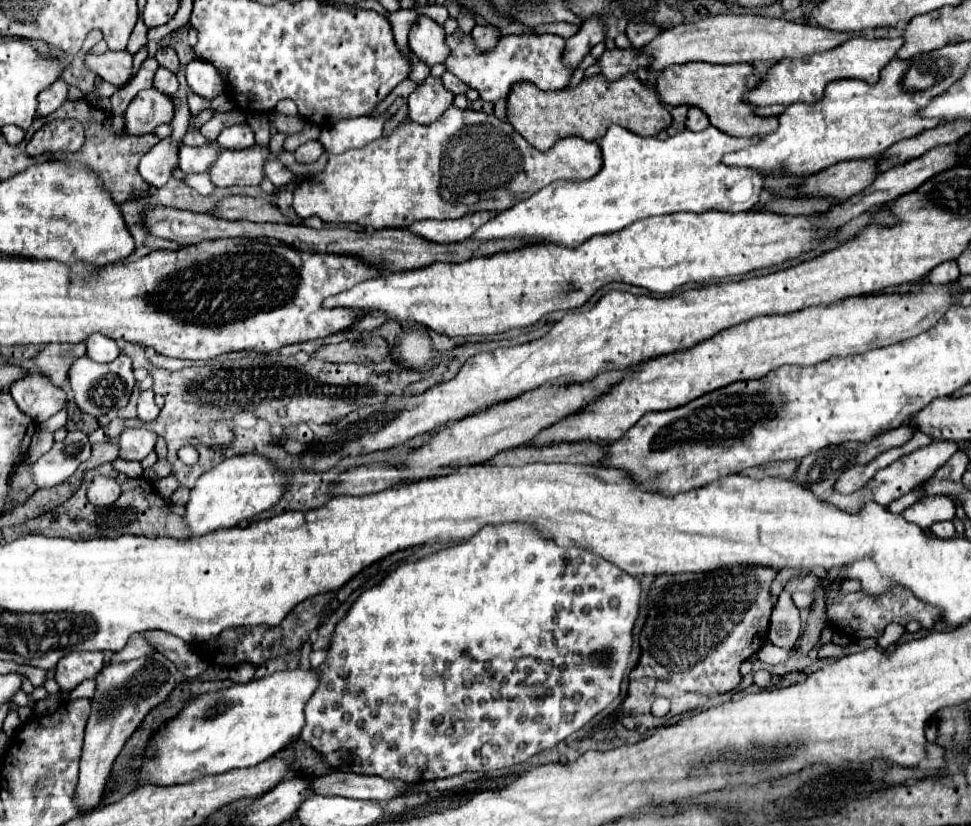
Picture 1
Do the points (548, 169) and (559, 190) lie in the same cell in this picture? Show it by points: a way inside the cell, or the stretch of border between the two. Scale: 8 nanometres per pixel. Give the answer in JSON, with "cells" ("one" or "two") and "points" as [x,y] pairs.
{"cells":"two","points":[[494,215],[511,209],[520,201],[525,201],[528,197],[541,191],[554,181],[583,181],[597,175],[602,168],[602,152],[598,143]]}

